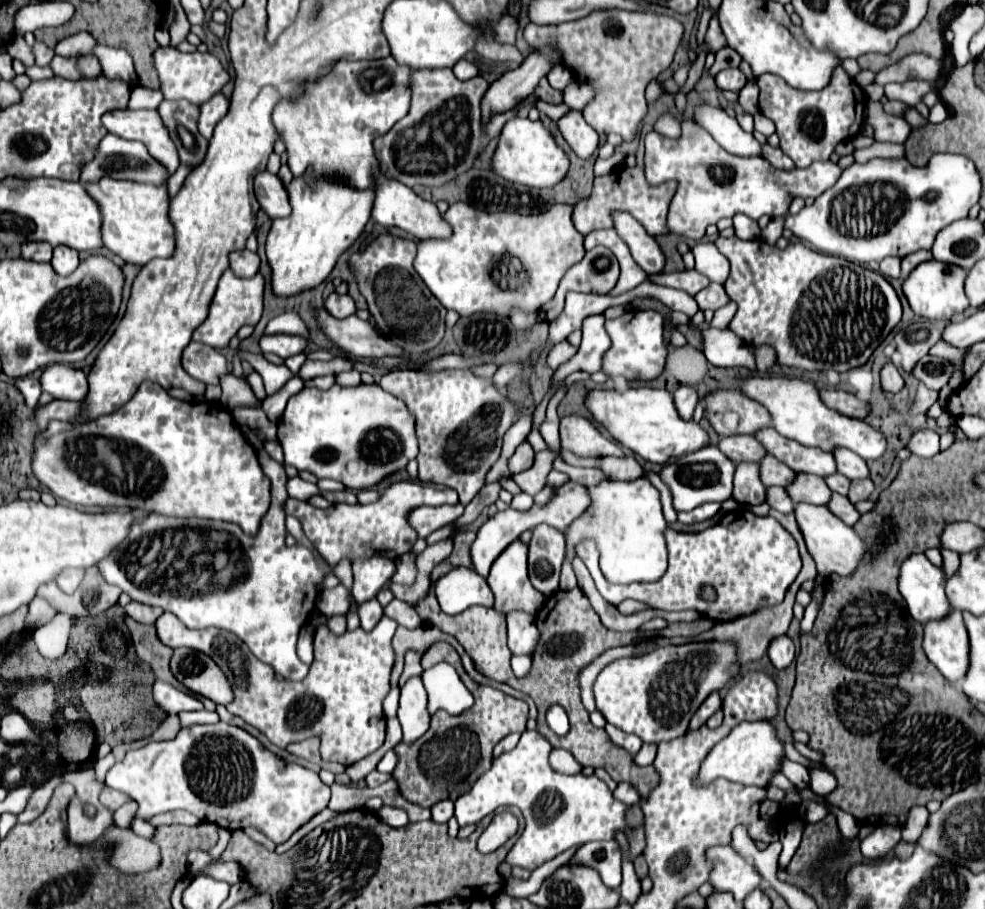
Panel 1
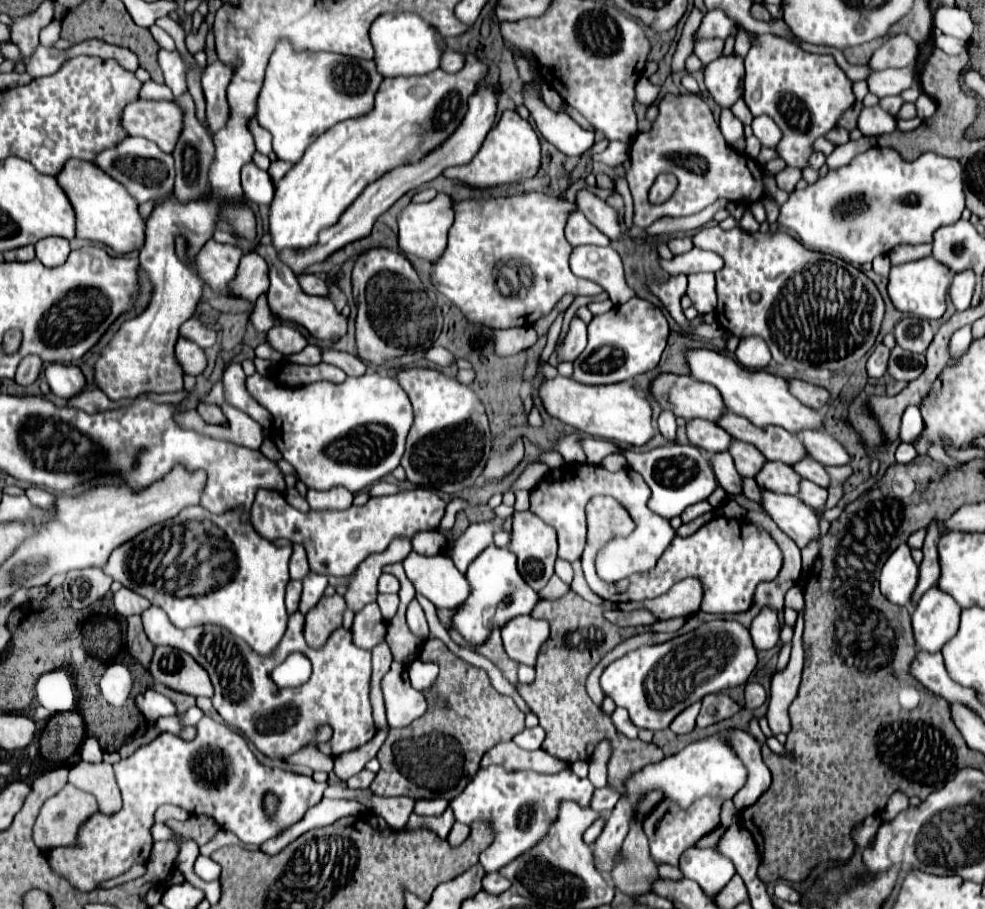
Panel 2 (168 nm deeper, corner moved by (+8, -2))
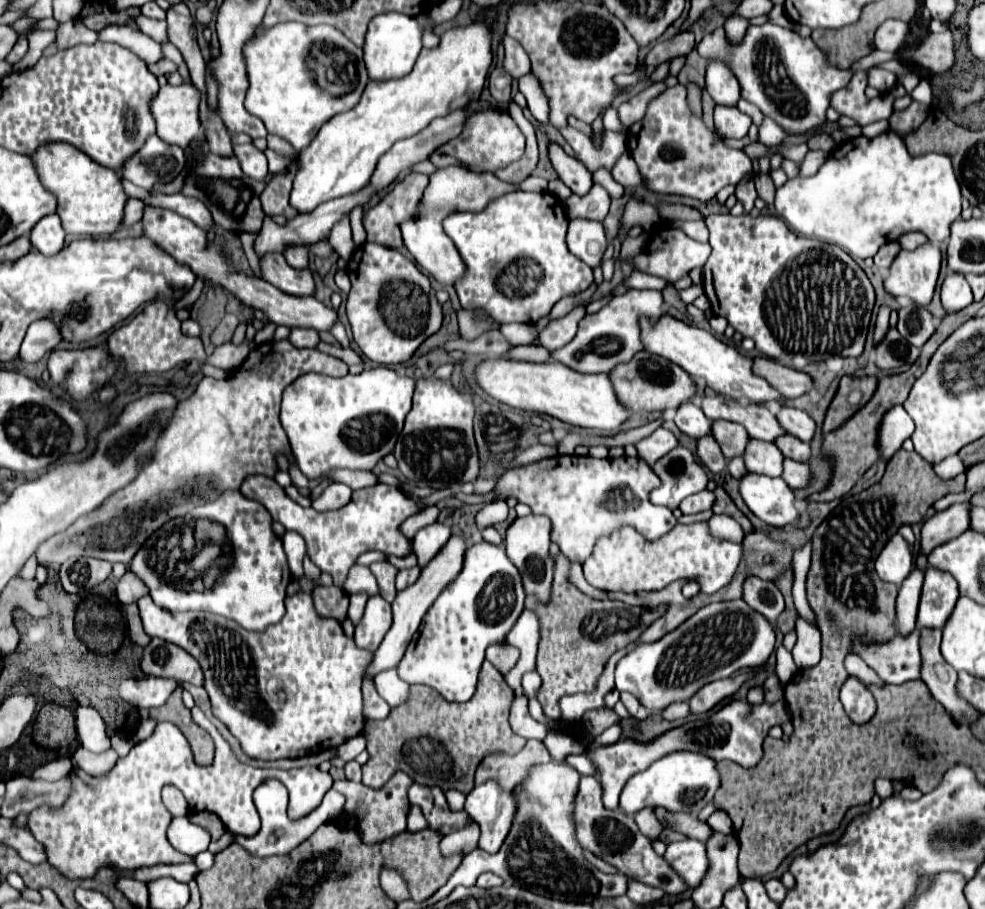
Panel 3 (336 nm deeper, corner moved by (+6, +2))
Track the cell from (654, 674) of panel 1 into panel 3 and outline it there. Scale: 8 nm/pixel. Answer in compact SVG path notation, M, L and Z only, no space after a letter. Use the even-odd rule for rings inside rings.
M743 599L709 603L703 609L699 609L693 617L689 617L685 623L681 623L677 629L667 633L663 639L655 643L639 643L635 651L627 653L615 667L615 689L635 695L649 709L649 713L661 713L661 709L665 709L669 703L689 701L689 697L693 697L703 685L711 681L731 677L739 669L753 669L763 665L773 653L773 649L773 625L761 613L755 613L751 607L747 607Z

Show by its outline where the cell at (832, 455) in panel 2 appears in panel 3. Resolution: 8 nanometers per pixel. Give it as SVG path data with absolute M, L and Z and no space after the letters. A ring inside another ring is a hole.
M781 405L781 409L777 411L777 421L779 425L783 425L783 429L787 429L787 433L795 435L801 441L811 441L815 433L813 419L805 411L791 405Z

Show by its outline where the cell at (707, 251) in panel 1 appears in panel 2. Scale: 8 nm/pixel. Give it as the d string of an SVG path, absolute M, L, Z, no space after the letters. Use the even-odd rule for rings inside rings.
M693 247L691 251L673 257L671 261L661 259L661 267L669 273L669 275L691 275L691 273L701 273L701 271L709 271L709 273L717 273L723 267L723 259L713 253L713 251L701 251L697 247Z

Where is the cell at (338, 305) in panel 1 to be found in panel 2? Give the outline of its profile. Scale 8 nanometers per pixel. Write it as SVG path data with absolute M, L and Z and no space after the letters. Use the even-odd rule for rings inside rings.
M301 275L299 277L301 289L309 295L317 295L317 297L329 297L329 285L327 281L315 277L315 275Z

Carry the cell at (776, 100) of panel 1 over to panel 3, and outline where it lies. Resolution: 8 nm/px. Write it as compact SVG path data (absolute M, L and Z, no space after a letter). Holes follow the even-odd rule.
M773 23L749 25L739 43L729 43L725 29L719 27L699 41L697 51L705 59L727 63L741 83L741 97L757 105L765 117L771 117L789 135L821 125L829 107L829 95L851 79L851 71L837 69L825 61L811 37L799 37L795 31Z

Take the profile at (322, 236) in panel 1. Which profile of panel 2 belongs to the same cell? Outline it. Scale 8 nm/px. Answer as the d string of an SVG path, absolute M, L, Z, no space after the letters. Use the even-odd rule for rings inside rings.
M465 55L467 63L459 73L445 73L437 69L427 75L413 77L393 77L385 79L375 95L375 107L367 117L359 117L355 121L341 121L327 133L323 133L317 141L309 145L299 163L291 167L291 171L275 185L275 199L269 207L269 235L275 251L295 249L307 251L317 245L321 229L329 229L337 225L341 213L349 209L349 205L365 191L365 187L395 167L417 163L431 151L439 149L461 125L467 113L467 99L475 93L479 81L487 75L487 65L483 65L473 55Z

